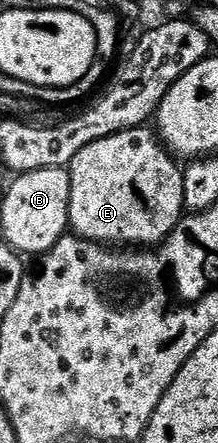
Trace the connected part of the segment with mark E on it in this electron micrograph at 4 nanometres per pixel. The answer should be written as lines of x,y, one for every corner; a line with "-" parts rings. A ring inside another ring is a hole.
148,128
123,130
102,140
88,142
86,148
72,155
68,224
79,237
105,244
135,244
140,248
152,248
163,242
179,224
185,213
184,172
179,165
176,167
177,159
169,153
165,143
153,131
152,134

